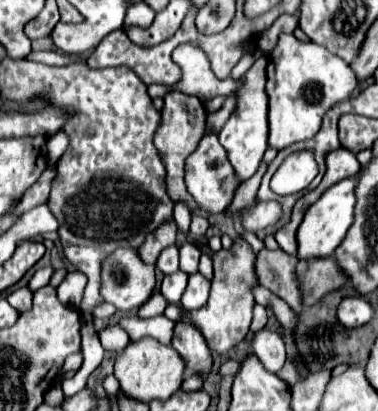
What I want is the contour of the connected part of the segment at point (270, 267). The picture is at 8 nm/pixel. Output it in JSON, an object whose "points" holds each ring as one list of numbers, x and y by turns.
{"points":[[263,248,257,254,257,276,259,284,269,288,273,294,283,298,295,314,303,312,301,302,301,282,295,272,295,264,299,262,297,256,285,254,283,250,267,250]]}

